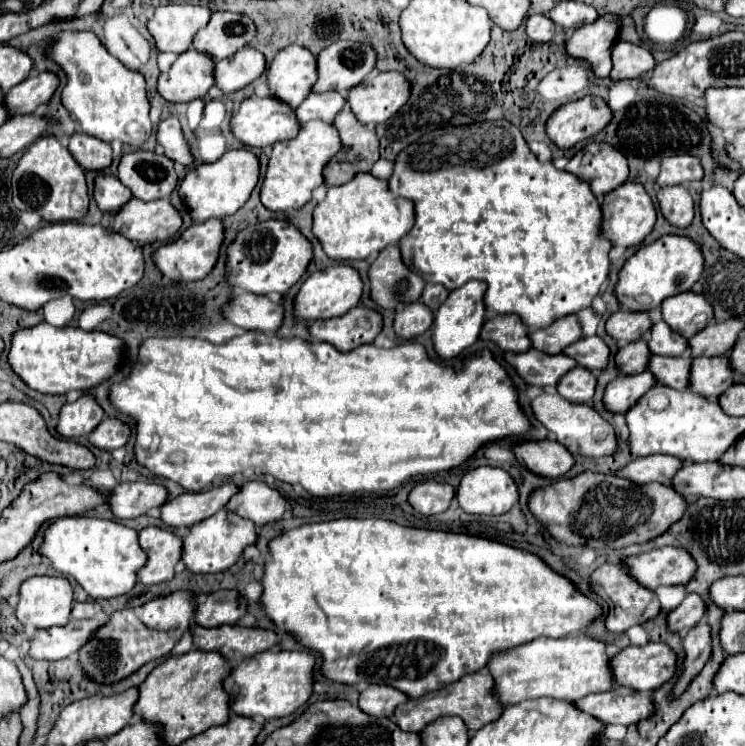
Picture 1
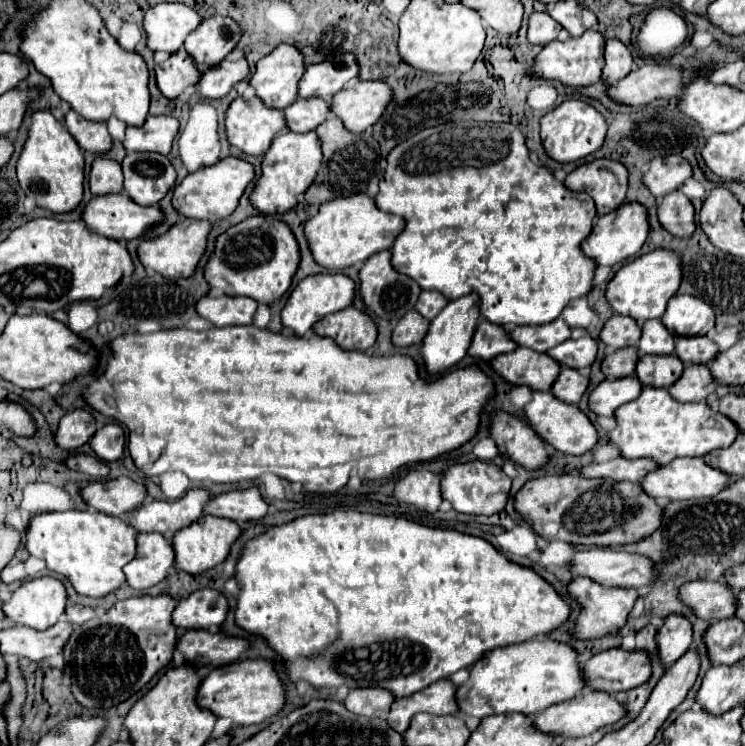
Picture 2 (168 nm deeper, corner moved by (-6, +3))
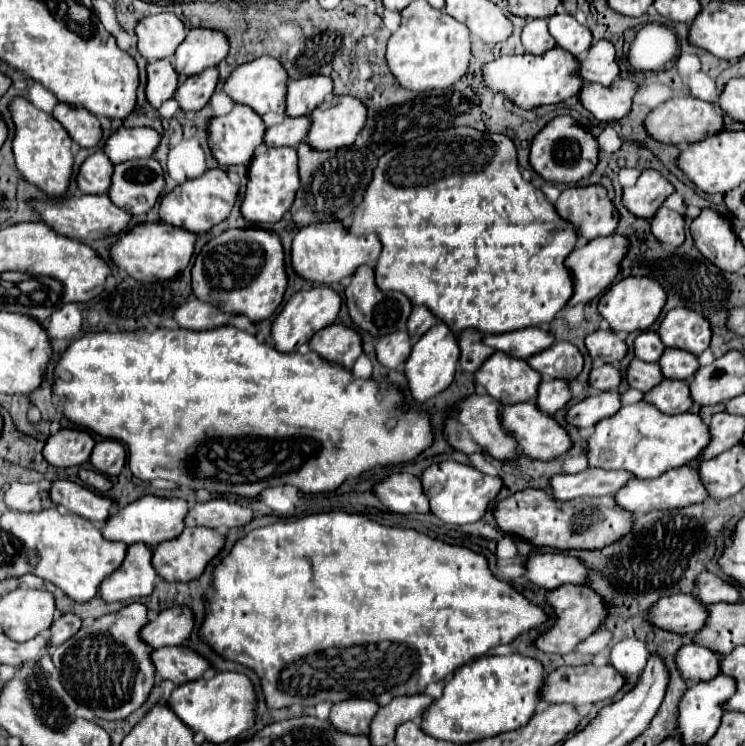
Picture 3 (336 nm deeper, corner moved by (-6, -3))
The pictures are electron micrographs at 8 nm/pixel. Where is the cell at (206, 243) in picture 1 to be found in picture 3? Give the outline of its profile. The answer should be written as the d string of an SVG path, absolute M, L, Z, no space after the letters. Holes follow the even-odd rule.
M146 222L146 224L138 224L110 246L110 260L136 280L144 280L144 282L170 280L178 276L178 270L184 270L188 266L194 254L194 242L196 242L196 234L190 234L188 230L166 226L164 222L156 222L156 224Z

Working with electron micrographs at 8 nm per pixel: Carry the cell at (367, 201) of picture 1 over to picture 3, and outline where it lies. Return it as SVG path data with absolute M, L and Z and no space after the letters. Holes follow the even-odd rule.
M318 222L318 224L300 228L298 234L294 236L292 268L304 280L318 282L318 284L334 284L334 282L340 282L342 278L352 276L354 270L362 264L374 266L380 250L382 250L382 244L378 242L378 238L374 238L374 234L352 236L352 234L346 234L344 224Z

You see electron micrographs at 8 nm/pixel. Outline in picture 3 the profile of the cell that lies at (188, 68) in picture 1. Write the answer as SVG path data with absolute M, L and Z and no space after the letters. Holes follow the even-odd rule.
M156 60L146 66L148 72L148 84L146 84L146 100L158 108L164 100L174 96L174 90L178 88L178 74L174 72L174 66L170 60Z

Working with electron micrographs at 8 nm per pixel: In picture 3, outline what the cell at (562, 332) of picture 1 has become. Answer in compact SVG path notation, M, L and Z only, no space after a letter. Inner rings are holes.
M522 328L506 334L486 334L482 342L494 350L510 354L512 358L526 360L536 352L548 348L554 342L554 336L540 328Z

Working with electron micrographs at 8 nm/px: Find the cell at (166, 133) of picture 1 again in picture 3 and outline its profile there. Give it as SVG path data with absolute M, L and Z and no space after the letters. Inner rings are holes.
M118 128L104 144L104 154L112 164L120 164L134 158L150 158L158 146L158 134L146 128Z

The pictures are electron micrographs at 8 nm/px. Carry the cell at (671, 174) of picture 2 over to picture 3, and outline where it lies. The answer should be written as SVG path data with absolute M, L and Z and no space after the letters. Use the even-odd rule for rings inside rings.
M644 170L632 188L622 190L622 202L636 218L650 220L672 192L674 186L656 170Z

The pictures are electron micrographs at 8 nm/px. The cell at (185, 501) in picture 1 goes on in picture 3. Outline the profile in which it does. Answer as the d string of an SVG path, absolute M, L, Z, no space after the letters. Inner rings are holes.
M148 494L148 496L134 500L132 504L124 506L124 508L112 512L110 518L104 522L104 526L100 528L100 532L106 540L116 540L116 542L124 542L124 544L142 542L142 544L154 548L164 540L176 538L184 530L182 518L186 516L186 510L188 510L188 502L182 498L160 498L160 496Z

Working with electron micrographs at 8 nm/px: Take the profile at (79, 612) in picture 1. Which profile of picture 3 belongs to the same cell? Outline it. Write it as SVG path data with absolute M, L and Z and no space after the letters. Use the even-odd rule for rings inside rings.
M62 614L58 620L52 622L50 632L48 632L48 644L62 644L66 642L70 636L74 636L78 632L78 628L82 626L82 620L76 614Z

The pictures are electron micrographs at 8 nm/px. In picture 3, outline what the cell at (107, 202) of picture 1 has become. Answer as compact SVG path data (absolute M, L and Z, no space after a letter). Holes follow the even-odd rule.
M96 152L88 156L78 174L76 174L76 184L82 192L106 192L110 186L110 174L112 174L112 162L106 158L106 154Z

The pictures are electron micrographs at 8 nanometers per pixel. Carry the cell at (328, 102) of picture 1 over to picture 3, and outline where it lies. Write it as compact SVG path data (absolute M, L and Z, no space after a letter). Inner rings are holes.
M284 118L282 124L266 130L264 144L266 146L296 146L298 142L304 142L308 124L310 124L308 118Z

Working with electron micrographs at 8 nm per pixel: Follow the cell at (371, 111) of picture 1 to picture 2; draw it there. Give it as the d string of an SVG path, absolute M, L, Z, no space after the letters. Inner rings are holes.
M356 80L338 92L330 104L346 128L360 134L380 120L392 98L394 92L384 80Z

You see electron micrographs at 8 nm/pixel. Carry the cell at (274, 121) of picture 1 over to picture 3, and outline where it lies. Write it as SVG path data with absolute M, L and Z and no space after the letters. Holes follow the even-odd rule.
M234 106L228 114L224 116L214 116L208 122L208 146L222 166L232 166L232 164L248 164L254 156L254 150L262 144L266 126L250 106Z

